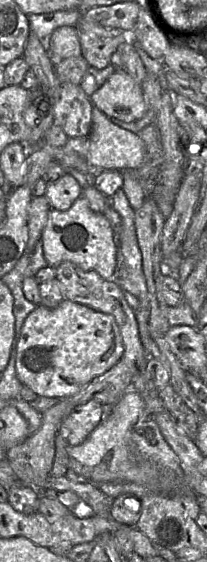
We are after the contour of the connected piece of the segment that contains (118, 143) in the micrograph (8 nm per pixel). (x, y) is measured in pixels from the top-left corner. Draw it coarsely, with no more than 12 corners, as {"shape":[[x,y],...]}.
{"shape":[[93,107],[87,161],[97,170],[137,170],[138,134]]}

